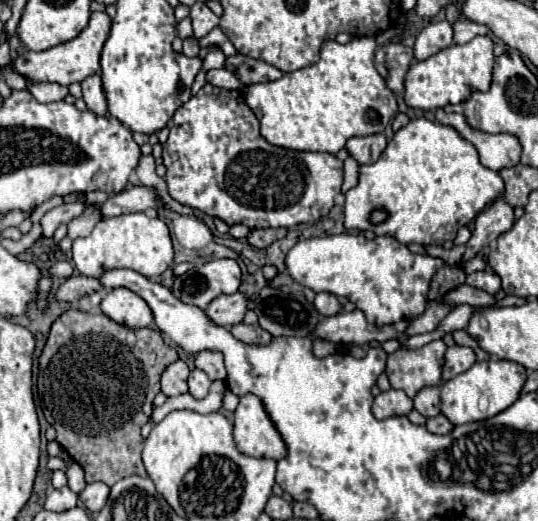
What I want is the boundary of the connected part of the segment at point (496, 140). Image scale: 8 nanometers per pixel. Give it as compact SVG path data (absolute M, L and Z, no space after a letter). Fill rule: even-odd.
M439 108L436 110L435 118L442 124L448 124L456 128L468 142L472 142L480 154L480 162L490 168L490 170L502 170L502 168L512 168L520 162L520 152L522 146L512 134L486 134L472 130L466 124L466 118L462 114L446 114Z

